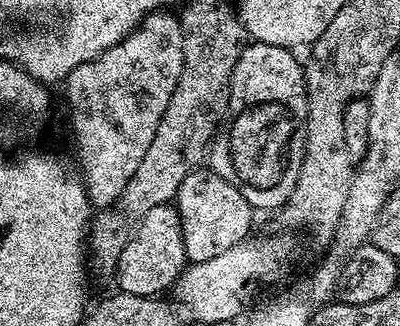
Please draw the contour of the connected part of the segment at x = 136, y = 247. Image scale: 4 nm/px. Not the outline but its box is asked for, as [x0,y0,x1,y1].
[113,204,188,298]

